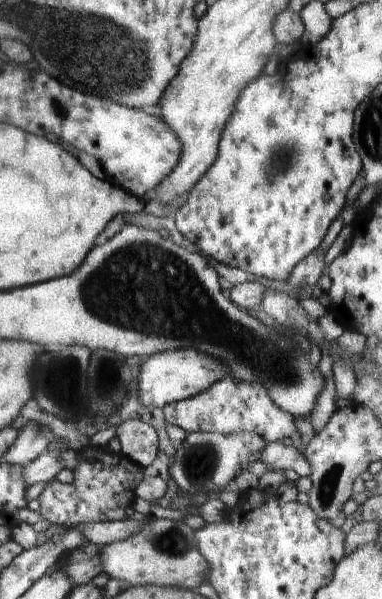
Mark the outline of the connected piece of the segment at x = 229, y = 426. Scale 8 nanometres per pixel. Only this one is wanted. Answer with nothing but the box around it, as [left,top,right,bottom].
[163,377,300,447]

